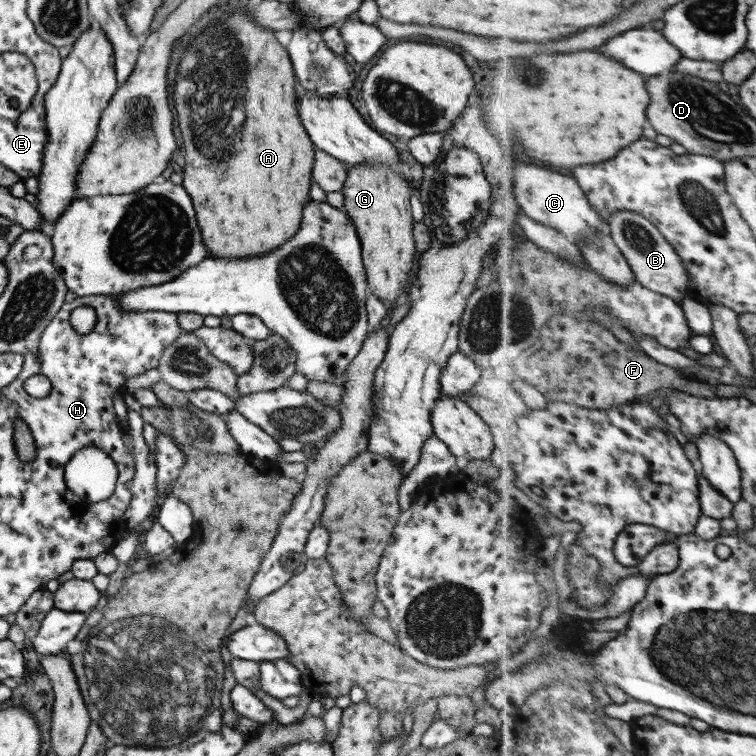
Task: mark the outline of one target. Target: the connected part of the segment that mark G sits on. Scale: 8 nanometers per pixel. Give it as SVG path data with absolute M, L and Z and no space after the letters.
M353 166L348 170L346 180L341 187L343 206L341 210L351 218L355 232L361 243L361 261L365 270L367 290L377 295L387 309L403 291L407 273L411 269L414 255L412 235L413 217L410 212L409 187L406 180L392 166Z

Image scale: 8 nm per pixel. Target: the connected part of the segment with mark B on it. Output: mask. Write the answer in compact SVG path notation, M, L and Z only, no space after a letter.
M621 210L612 216L609 222L609 234L635 272L636 280L641 285L676 301L681 302L688 296L693 297L691 279L688 278L684 259L657 228L656 223L631 210Z

